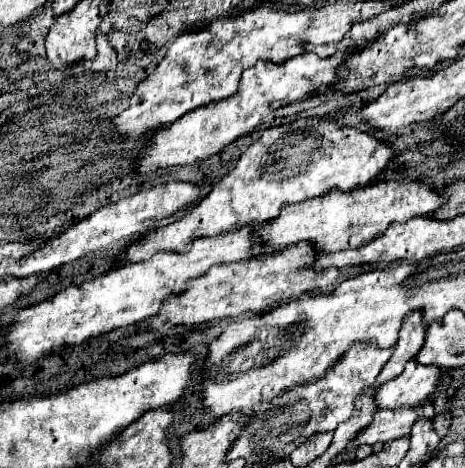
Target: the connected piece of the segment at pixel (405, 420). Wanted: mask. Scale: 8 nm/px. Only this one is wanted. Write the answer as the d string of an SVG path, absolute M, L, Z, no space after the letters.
M424 400L422 404L414 406L414 408L394 408L394 410L378 410L374 414L374 420L370 422L370 426L366 426L358 436L358 446L360 444L374 444L374 442L388 442L394 438L404 438L410 436L412 424L418 418L428 418L434 420L436 418L436 404L434 400Z

